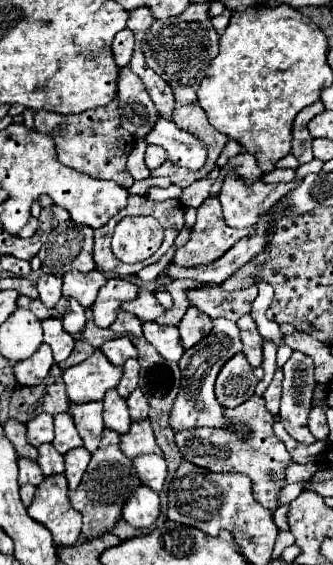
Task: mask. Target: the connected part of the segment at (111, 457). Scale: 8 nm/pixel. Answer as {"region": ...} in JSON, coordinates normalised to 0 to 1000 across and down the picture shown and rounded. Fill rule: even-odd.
{"region":[[[336,759],[306,763],[306,777],[294,795],[276,802],[270,823],[246,844],[246,855],[234,858],[228,869],[210,869],[210,887],[228,904],[246,908],[252,929],[246,929],[246,947],[252,950],[288,950],[324,943],[348,922],[360,919],[366,894],[378,890],[378,880],[402,873],[402,865],[420,858],[414,841],[402,837],[396,816],[360,798],[360,770]]]}

